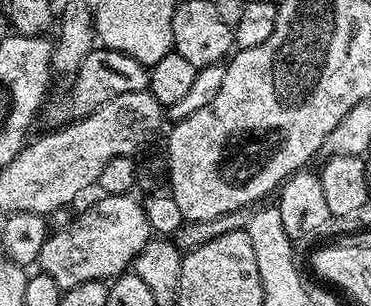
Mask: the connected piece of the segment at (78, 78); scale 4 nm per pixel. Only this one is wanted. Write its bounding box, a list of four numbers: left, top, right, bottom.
[41,47,151,127]

